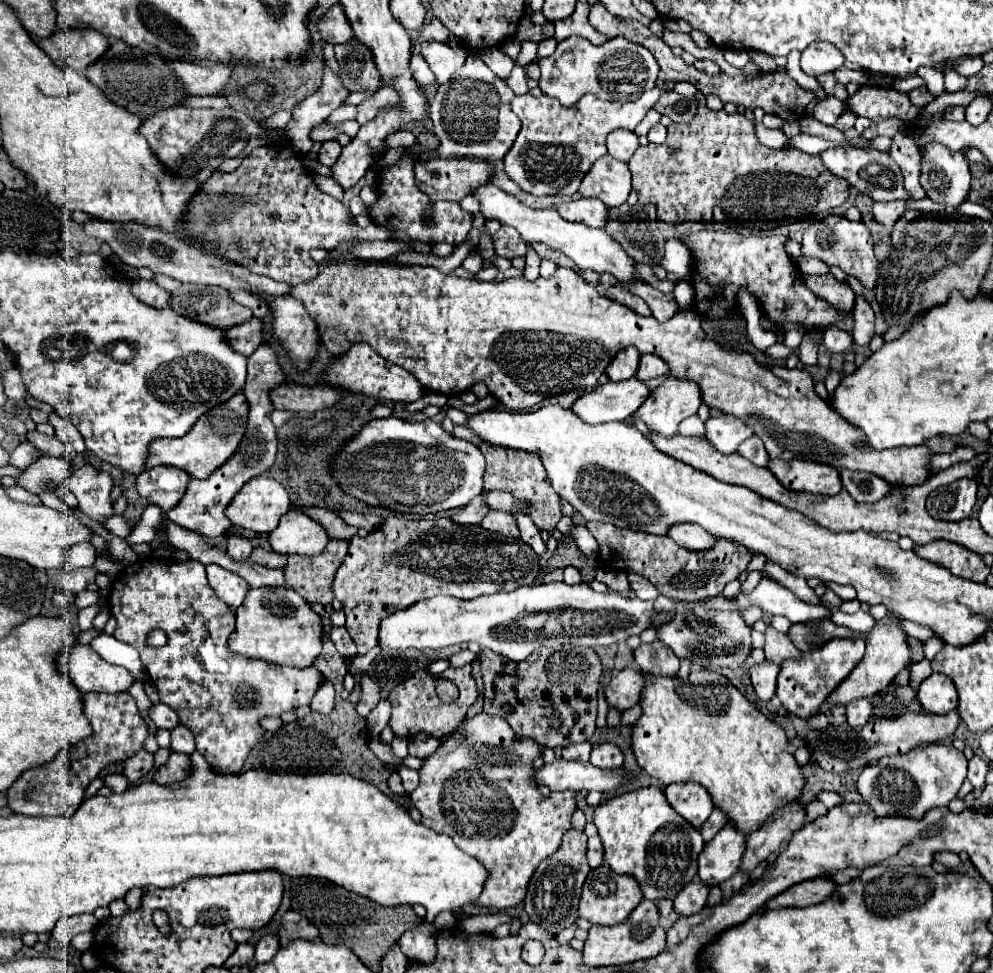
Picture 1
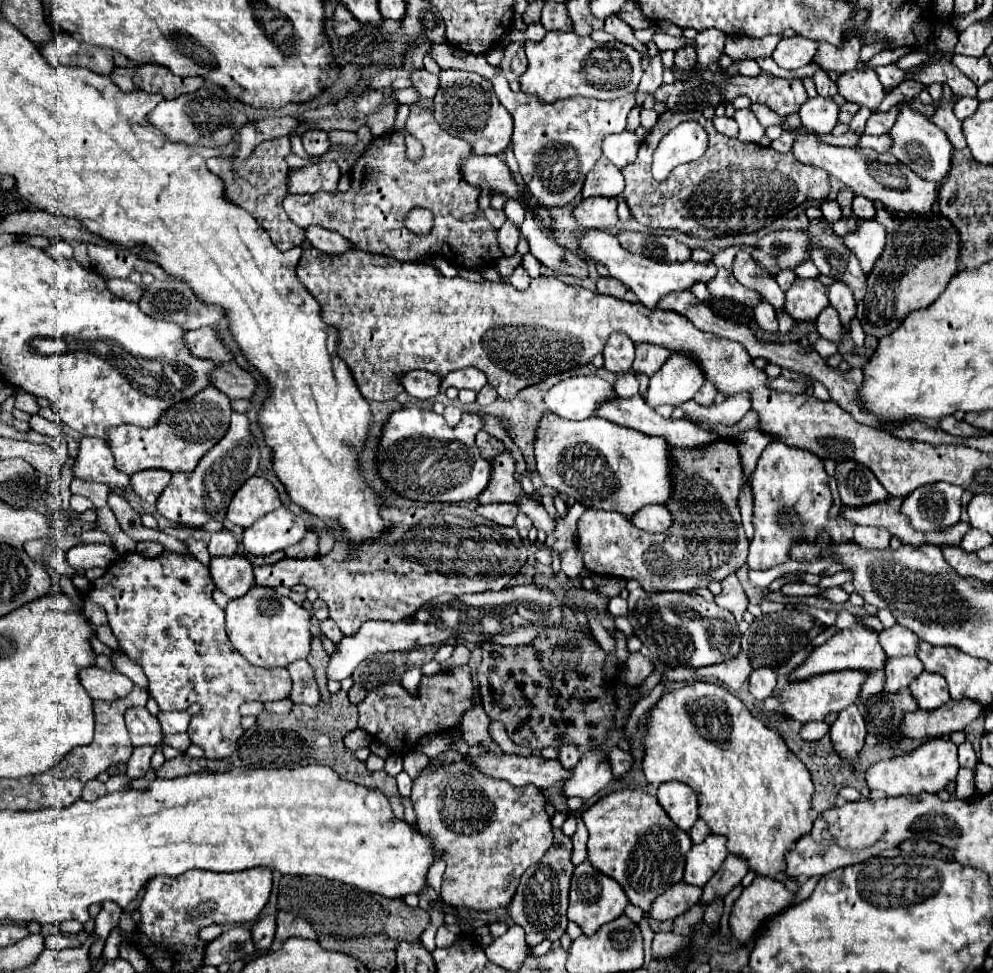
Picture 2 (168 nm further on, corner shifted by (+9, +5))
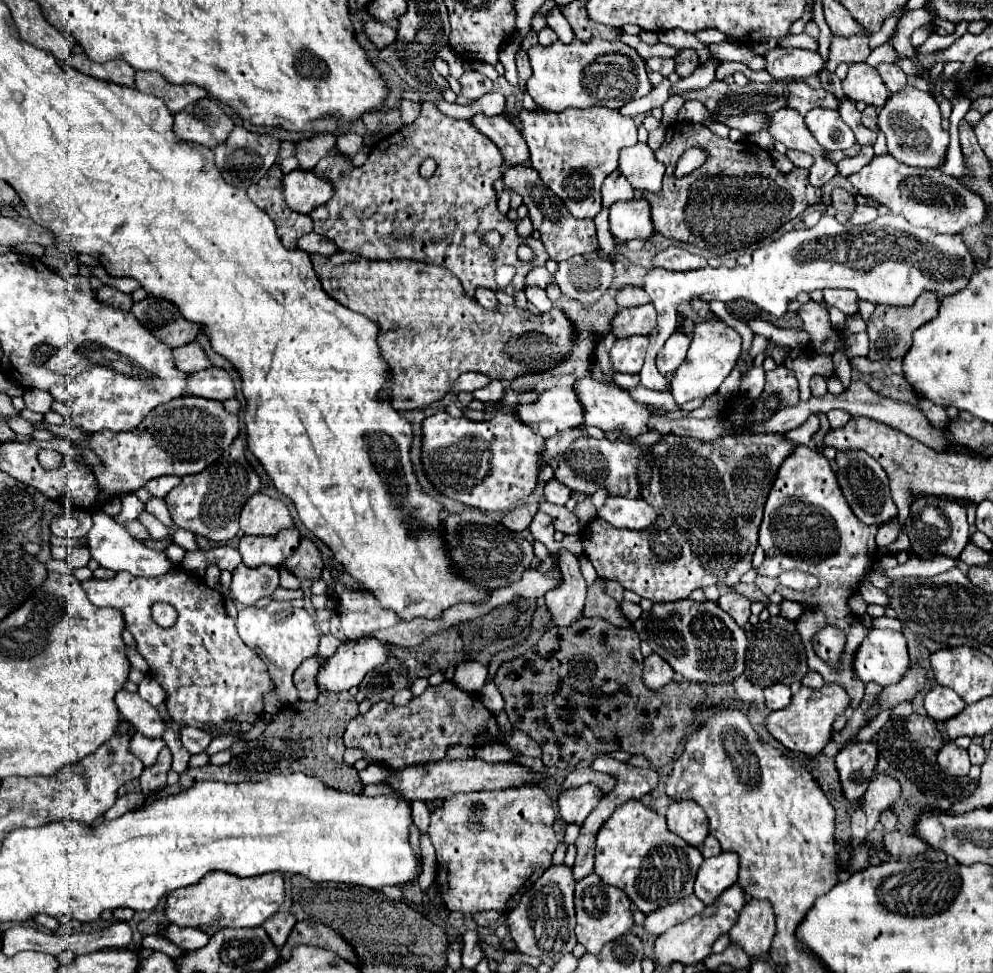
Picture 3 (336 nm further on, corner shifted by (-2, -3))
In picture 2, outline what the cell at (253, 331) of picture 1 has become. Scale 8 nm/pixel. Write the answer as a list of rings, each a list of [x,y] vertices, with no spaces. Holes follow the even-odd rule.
[[[202,327],[196,331],[188,331],[188,333],[184,333],[184,341],[188,343],[192,357],[208,359],[214,363],[216,361],[224,363],[224,361],[232,359],[232,353],[222,345],[214,327]]]

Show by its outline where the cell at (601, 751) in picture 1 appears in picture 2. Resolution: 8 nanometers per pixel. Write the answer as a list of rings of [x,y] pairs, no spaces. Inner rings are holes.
[[[588,751],[576,769],[572,769],[572,777],[564,781],[562,795],[564,797],[580,797],[584,801],[592,799],[598,791],[602,791],[612,781],[612,771],[608,759],[600,751]]]

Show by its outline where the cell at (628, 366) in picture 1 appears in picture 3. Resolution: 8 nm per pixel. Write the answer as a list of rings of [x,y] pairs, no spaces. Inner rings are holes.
[[[627,337],[627,339],[617,339],[609,357],[619,373],[639,373],[643,367],[645,351],[649,345],[649,337]]]

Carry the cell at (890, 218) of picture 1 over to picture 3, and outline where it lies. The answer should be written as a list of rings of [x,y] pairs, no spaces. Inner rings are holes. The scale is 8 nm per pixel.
[[[857,205],[853,217],[849,219],[851,225],[867,225],[877,219],[877,209],[871,205]]]

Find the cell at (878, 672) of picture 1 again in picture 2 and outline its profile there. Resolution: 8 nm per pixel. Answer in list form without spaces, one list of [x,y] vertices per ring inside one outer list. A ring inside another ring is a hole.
[[[848,669],[848,671],[824,673],[818,677],[810,677],[806,681],[788,681],[786,687],[778,693],[784,715],[802,725],[810,723],[810,721],[822,721],[830,711],[842,711],[858,699],[858,693],[860,693],[860,687],[862,687],[866,675],[868,675],[866,671]]]

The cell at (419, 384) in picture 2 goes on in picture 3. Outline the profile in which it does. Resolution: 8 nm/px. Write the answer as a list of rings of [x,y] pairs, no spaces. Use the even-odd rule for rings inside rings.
[[[463,373],[461,377],[457,377],[457,381],[453,383],[453,387],[449,389],[451,395],[459,395],[463,391],[467,393],[473,393],[475,389],[481,389],[489,383],[489,377],[485,375],[479,375],[479,373]]]

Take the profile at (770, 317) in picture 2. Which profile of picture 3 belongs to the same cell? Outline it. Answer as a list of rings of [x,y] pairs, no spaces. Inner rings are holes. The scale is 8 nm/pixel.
[[[887,213],[877,217],[867,227],[841,225],[835,217],[823,215],[821,221],[803,231],[789,231],[775,239],[767,247],[759,247],[753,253],[753,261],[747,267],[701,267],[687,273],[675,273],[661,267],[647,271],[643,289],[651,297],[657,309],[657,329],[651,333],[645,365],[639,373],[641,385],[655,391],[667,391],[669,379],[665,379],[655,367],[655,355],[675,329],[675,317],[679,305],[697,297],[703,301],[735,301],[747,299],[767,311],[773,317],[787,313],[789,301],[801,291],[815,291],[827,287],[847,287],[857,291],[859,299],[883,305],[909,307],[921,291],[935,291],[937,297],[957,293],[967,287],[969,277],[977,271],[977,265],[969,257],[961,235],[939,235],[929,229],[917,229],[903,217]]]

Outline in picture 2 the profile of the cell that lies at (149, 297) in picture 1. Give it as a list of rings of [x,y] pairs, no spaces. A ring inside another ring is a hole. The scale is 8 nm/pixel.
[[[106,279],[106,287],[120,299],[132,301],[136,303],[142,297],[142,287],[138,287],[136,283],[128,281],[128,279]]]

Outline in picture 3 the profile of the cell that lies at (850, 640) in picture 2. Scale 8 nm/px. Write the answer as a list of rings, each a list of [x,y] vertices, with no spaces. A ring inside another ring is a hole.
[[[871,629],[869,635],[859,645],[855,657],[853,657],[853,671],[855,677],[863,683],[875,681],[883,687],[895,685],[903,679],[903,675],[909,669],[909,657],[907,657],[907,641],[901,631],[885,631],[885,629]]]

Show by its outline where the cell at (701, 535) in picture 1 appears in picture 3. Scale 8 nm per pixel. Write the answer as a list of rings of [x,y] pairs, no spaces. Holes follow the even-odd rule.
[[[627,497],[607,499],[597,517],[605,519],[613,527],[623,527],[633,531],[649,529],[657,521],[657,513],[651,505],[647,505],[643,499],[627,499]]]

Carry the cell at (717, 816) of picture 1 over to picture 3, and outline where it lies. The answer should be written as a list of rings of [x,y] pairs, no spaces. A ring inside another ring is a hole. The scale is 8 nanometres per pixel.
[[[707,835],[705,843],[703,843],[703,849],[701,849],[703,857],[713,857],[717,853],[721,853],[721,847],[719,847],[719,841],[713,837],[713,835]]]

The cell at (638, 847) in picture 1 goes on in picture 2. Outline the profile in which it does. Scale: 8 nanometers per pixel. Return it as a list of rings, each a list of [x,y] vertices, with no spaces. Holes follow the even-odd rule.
[[[642,789],[614,791],[590,805],[582,813],[582,819],[590,833],[590,863],[600,873],[618,881],[632,905],[648,911],[660,893],[682,881],[686,853],[690,851],[692,841],[688,833],[670,821],[656,797]]]

